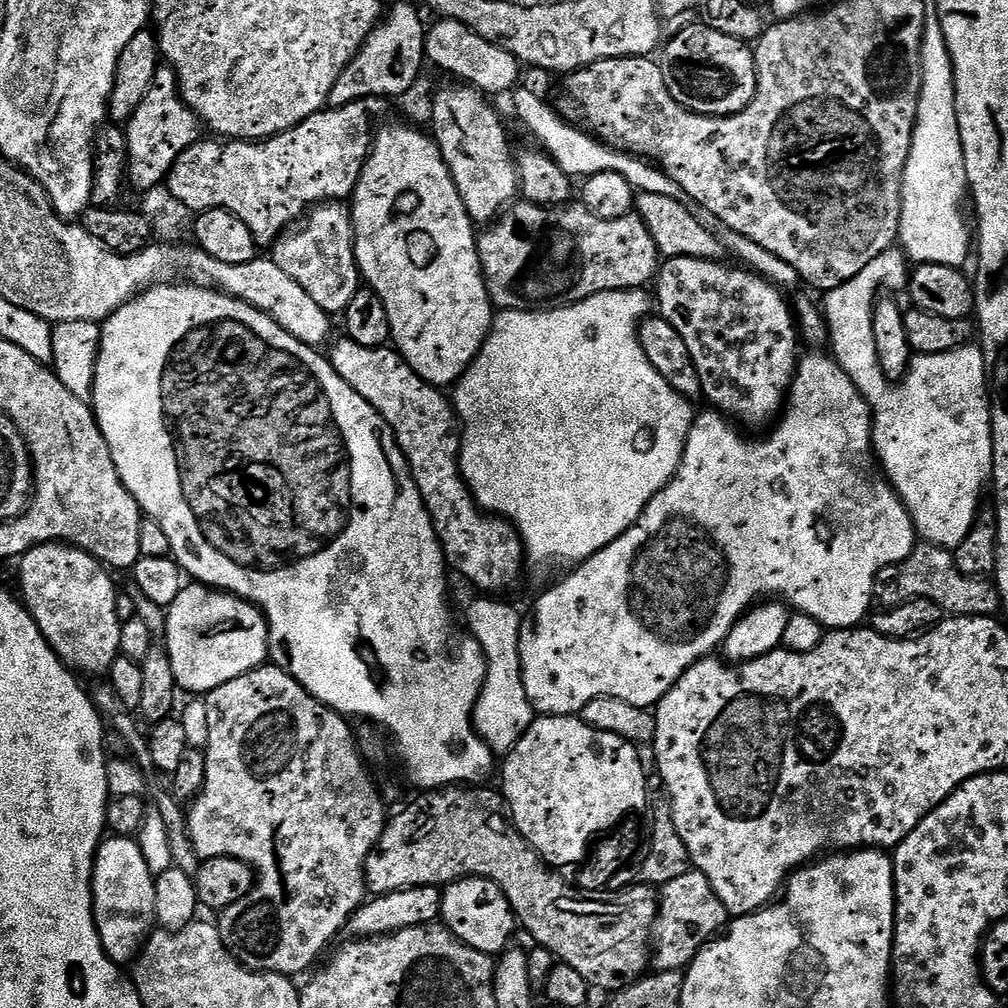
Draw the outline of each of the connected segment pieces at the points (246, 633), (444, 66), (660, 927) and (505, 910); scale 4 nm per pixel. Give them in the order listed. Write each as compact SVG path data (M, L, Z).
M189 583L166 609L166 647L174 678L188 694L207 694L269 659L268 619L241 596Z
M443 18L435 22L437 24L433 28L431 25L424 37L424 55L429 65L437 64L442 71L452 75L449 77L478 88L485 94L493 94L492 92L507 92L508 94L521 83L521 61L500 44L486 42L486 38L474 34L474 30L470 30L462 22Z
M690 871L663 885L658 892L658 911L654 929L654 968L658 972L687 969L692 959L727 929L730 917L722 898L714 894L710 878Z
M463 876L453 884L443 885L440 920L457 940L493 958L508 951L513 943L512 935L518 932L516 913L512 911L506 894L493 880L484 876Z

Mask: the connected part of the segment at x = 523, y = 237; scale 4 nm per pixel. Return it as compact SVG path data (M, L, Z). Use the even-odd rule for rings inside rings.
M580 202L551 206L513 203L479 233L478 247L488 296L500 310L564 308L594 294L631 288L644 290L655 281L662 263L654 238L640 216L633 214L613 220L598 218Z

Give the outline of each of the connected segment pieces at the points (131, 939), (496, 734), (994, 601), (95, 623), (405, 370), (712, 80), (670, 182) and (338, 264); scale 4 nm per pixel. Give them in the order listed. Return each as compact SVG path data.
M113 835L101 843L92 868L92 906L100 941L115 964L131 965L152 935L156 924L155 885L154 874L135 839Z
M480 598L468 608L468 628L471 639L476 640L482 646L486 658L486 678L476 699L476 708L472 712L472 725L476 727L478 735L488 743L488 748L497 757L503 758L512 751L513 746L526 734L526 730L532 725L534 709L530 698L526 694L526 686L522 678L522 658L520 657L520 626L522 616L512 604L507 604L504 598Z
M927 542L917 543L912 553L899 565L900 588L905 597L933 600L949 617L992 616L1001 611L1000 594L991 579L967 576L958 570L955 555L947 548Z
M62 542L36 544L19 559L19 564L22 602L42 630L48 644L55 649L56 655L69 666L76 664L90 674L105 675L121 655L123 628L123 621L118 618L117 612L119 591L110 576L112 574L95 556Z
M341 338L336 345L331 345L330 359L334 370L351 388L392 427L398 446L408 460L408 468L412 472L414 482L420 491L422 502L432 519L434 530L438 534L440 544L444 547L444 559L453 569L456 568L476 588L481 588L484 594L504 594L507 588L512 588L520 580L520 575L526 569L524 543L516 533L511 520L505 520L491 512L484 511L477 504L468 489L468 484L460 472L460 441L462 429L451 399L443 396L441 389L426 381L405 362L403 356L391 347L367 348L358 346L358 342Z
M703 22L689 24L668 41L658 63L662 78L666 78L666 90L683 108L703 116L737 116L750 106L756 96L756 58L745 41L730 38L730 34L722 34Z
M517 87L513 91L514 110L519 120L538 138L539 141L537 143L568 176L587 178L598 173L614 172L622 174L630 182L632 188L635 188L639 193L661 194L668 198L674 198L675 201L682 202L698 218L702 226L706 226L708 230L719 237L719 244L723 251L728 252L728 249L731 249L742 259L739 261L745 262L754 272L761 274L778 286L783 286L785 289L801 283L798 270L794 270L794 266L790 266L790 262L782 262L782 258L770 254L770 250L762 250L762 246L758 246L758 242L750 242L750 238L746 238L737 232L731 232L720 218L714 216L710 210L706 210L705 207L694 201L686 193L686 190L683 190L682 186L678 185L678 182L663 172L662 168L641 157L615 149L603 141L599 141L591 133L564 119L553 105L551 107L534 91L524 87Z
M329 202L311 209L307 220L308 225L301 232L289 230L276 240L270 249L270 258L282 266L324 312L342 314L362 287L351 211L343 203Z

